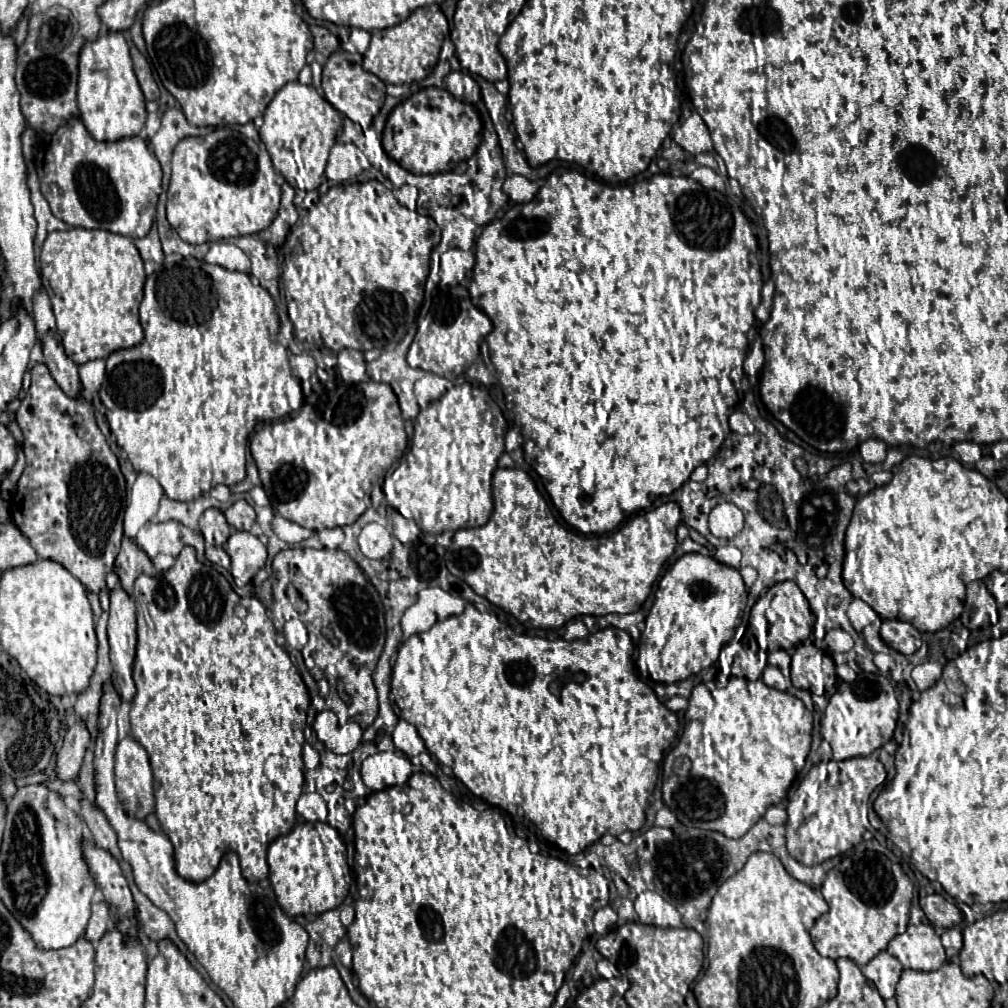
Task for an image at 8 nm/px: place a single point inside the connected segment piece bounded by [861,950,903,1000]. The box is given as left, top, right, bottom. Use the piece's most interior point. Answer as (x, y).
(884, 970)

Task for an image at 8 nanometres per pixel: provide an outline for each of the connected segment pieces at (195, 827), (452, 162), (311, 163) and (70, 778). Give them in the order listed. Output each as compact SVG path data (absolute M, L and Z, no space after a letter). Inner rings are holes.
M183 548L175 560L175 566L167 570L165 574L155 576L155 578L139 576L139 580L135 580L133 598L137 604L137 656L135 656L135 670L133 670L137 694L131 702L131 714L129 714L131 734L147 750L149 760L151 760L153 788L155 788L155 814L163 832L173 844L177 874L189 882L203 882L217 870L221 858L227 852L235 852L241 860L243 878L247 882L263 882L269 876L269 868L267 868L269 844L279 834L287 834L297 822L295 804L303 792L303 778L305 778L305 766L301 760L301 748L305 742L303 728L305 728L307 708L311 702L307 688L297 668L289 660L289 654L281 646L277 646L275 628L273 628L271 618L267 616L265 606L255 596L249 596L249 598L237 596L231 584L213 566L197 562L193 548ZM237 604L243 604L247 608L247 616L243 620L237 618L233 612Z
M423 88L397 104L383 130L383 150L413 174L453 172L481 144L481 118L471 104L455 100L445 88Z
M289 82L269 102L263 114L263 126L259 128L259 134L273 160L275 170L293 188L315 190L323 180L327 156L331 146L335 144L339 128L341 114L323 96L319 96L313 86Z
M75 722L73 726L67 728L65 740L61 750L57 752L57 764L55 764L55 776L61 782L75 782L81 762L83 762L83 754L85 748L89 746L91 738L89 732L85 728L83 722Z

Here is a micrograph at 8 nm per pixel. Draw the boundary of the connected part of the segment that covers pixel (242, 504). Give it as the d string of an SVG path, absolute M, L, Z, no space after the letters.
M237 500L231 508L225 510L225 518L237 530L251 530L255 522L255 510L245 500Z

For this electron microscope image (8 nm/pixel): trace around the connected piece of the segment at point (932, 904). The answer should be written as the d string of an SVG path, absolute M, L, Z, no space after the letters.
M931 894L921 900L921 910L929 918L933 926L943 926L943 928L953 928L961 922L961 912L955 904L947 902L941 894Z

